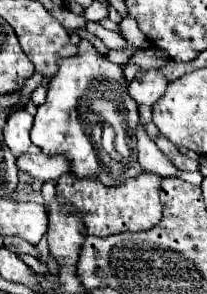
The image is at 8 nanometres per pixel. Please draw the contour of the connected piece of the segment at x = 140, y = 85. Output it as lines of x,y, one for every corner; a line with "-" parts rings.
148,69
136,73
136,77
130,81
128,93
136,103
154,105
158,97
166,91
166,87
168,87
168,79
160,73
160,69

